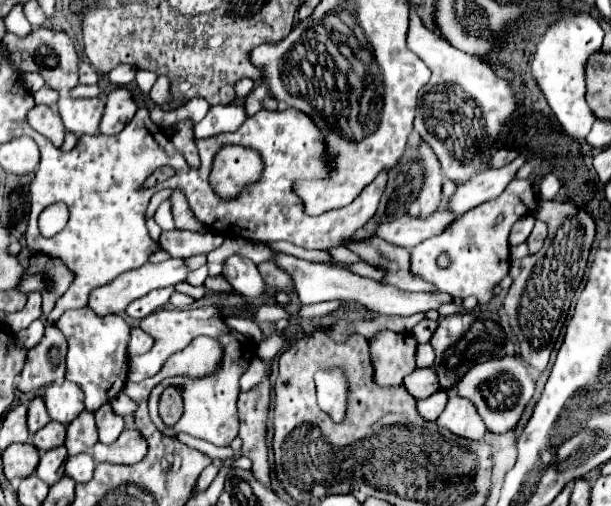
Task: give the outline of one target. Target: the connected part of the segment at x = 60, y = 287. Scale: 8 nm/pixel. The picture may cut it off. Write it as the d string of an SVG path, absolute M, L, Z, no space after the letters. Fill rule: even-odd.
M36 253L28 265L28 277L22 279L18 289L22 293L40 291L42 299L44 299L42 313L48 315L52 311L56 299L66 293L72 279L74 279L74 275L68 271L68 267L60 259L52 259L42 253Z

